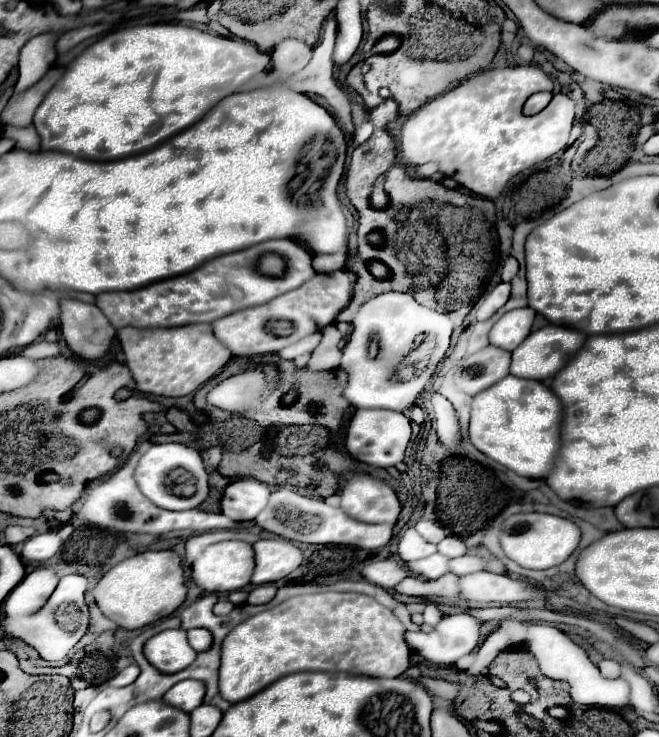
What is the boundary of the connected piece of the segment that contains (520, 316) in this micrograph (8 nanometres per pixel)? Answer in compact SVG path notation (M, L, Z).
M519 308L519 310L505 312L491 328L489 344L509 350L509 352L515 350L515 346L523 342L523 338L527 338L527 334L531 332L533 318L535 318L535 310L531 308Z

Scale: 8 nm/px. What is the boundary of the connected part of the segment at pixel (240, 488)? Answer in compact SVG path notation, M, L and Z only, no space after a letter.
M255 478L235 480L225 488L221 512L233 520L253 520L269 502L271 488Z

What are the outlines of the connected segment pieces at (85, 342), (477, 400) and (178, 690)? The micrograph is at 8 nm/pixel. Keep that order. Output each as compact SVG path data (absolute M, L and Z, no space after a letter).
M73 298L61 300L61 332L71 352L83 360L101 360L115 338L115 328L95 306Z
M509 374L473 396L469 438L477 450L519 476L545 478L551 470L551 458L555 458L555 450L559 450L561 418L561 402L547 386Z
M183 680L177 682L173 688L169 688L163 696L163 702L169 706L175 706L183 712L191 712L203 702L205 686L199 680Z

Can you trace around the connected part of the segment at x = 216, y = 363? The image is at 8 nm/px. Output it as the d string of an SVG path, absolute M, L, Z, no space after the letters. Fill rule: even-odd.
M187 324L177 328L133 328L117 330L127 366L139 392L153 396L187 396L213 378L231 358L231 352L215 338L211 324Z

